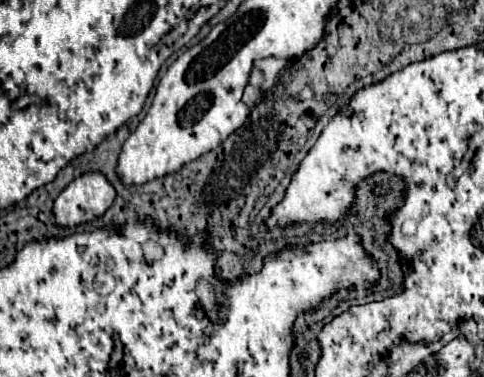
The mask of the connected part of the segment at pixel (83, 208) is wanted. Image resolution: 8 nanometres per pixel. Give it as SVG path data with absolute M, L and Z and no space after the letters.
M87 173L71 181L55 199L53 215L59 227L77 227L101 217L115 199L115 189L101 173Z

